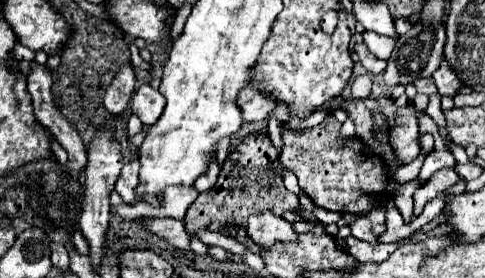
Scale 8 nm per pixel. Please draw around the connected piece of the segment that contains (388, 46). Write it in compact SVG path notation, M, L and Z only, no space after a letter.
M365 30L362 36L370 52L386 61L389 59L389 56L391 56L391 52L397 42L394 38L382 36L373 31Z

